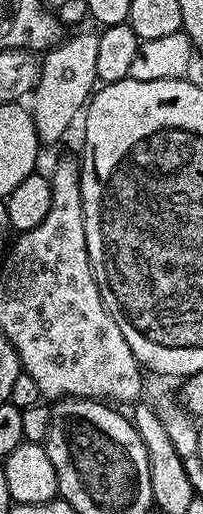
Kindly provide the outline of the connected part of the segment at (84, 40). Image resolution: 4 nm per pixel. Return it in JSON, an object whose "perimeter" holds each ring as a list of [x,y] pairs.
{"perimeter":[[[79,30],[77,33],[79,35],[74,35],[71,37],[63,38],[62,42],[58,44],[56,47],[50,48],[49,51],[45,52],[41,56],[40,62],[42,64],[42,76],[38,78],[38,84],[34,86],[33,92],[32,92],[32,100],[34,99],[34,107],[32,106],[32,114],[34,116],[34,125],[36,127],[36,133],[38,134],[38,142],[39,144],[46,145],[46,143],[58,143],[61,141],[62,138],[66,135],[66,130],[69,129],[70,126],[74,123],[74,118],[81,116],[83,114],[84,108],[92,94],[92,92],[95,90],[96,84],[98,83],[98,74],[96,73],[96,45],[98,44],[98,35],[95,34],[95,32],[90,31],[82,31]]]}

